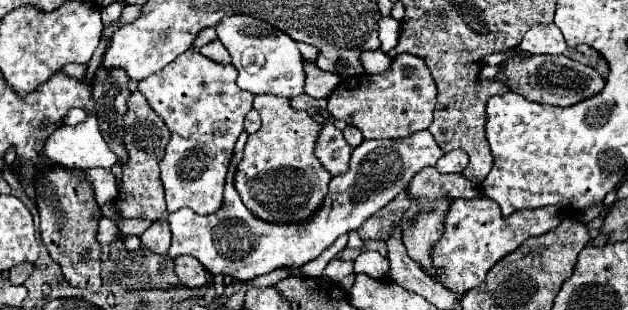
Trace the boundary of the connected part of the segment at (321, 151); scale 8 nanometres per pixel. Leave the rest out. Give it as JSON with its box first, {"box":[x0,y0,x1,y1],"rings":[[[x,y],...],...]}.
{"box":[315,124,351,176],"rings":[[[323,124],[315,142],[315,156],[331,172],[331,176],[339,176],[349,168],[351,146],[345,142],[341,130],[337,130],[333,124]]]}

